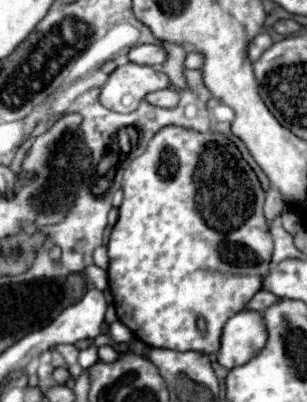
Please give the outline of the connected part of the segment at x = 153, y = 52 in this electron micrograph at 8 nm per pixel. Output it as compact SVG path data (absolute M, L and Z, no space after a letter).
M141 44L129 50L129 60L135 64L161 66L167 60L167 52L161 44Z

